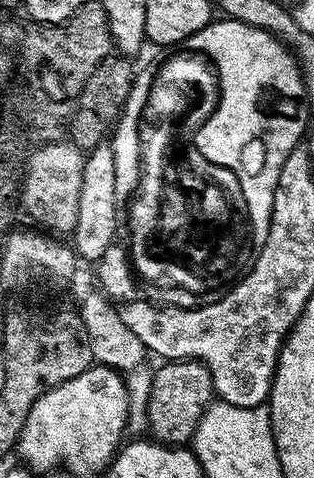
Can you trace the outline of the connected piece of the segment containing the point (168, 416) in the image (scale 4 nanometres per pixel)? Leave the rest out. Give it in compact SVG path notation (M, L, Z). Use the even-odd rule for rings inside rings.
M170 361L163 362L164 367L157 371L148 385L148 429L151 440L161 445L184 447L191 442L196 433L198 423L208 406L214 400L212 387L212 372L200 361Z

